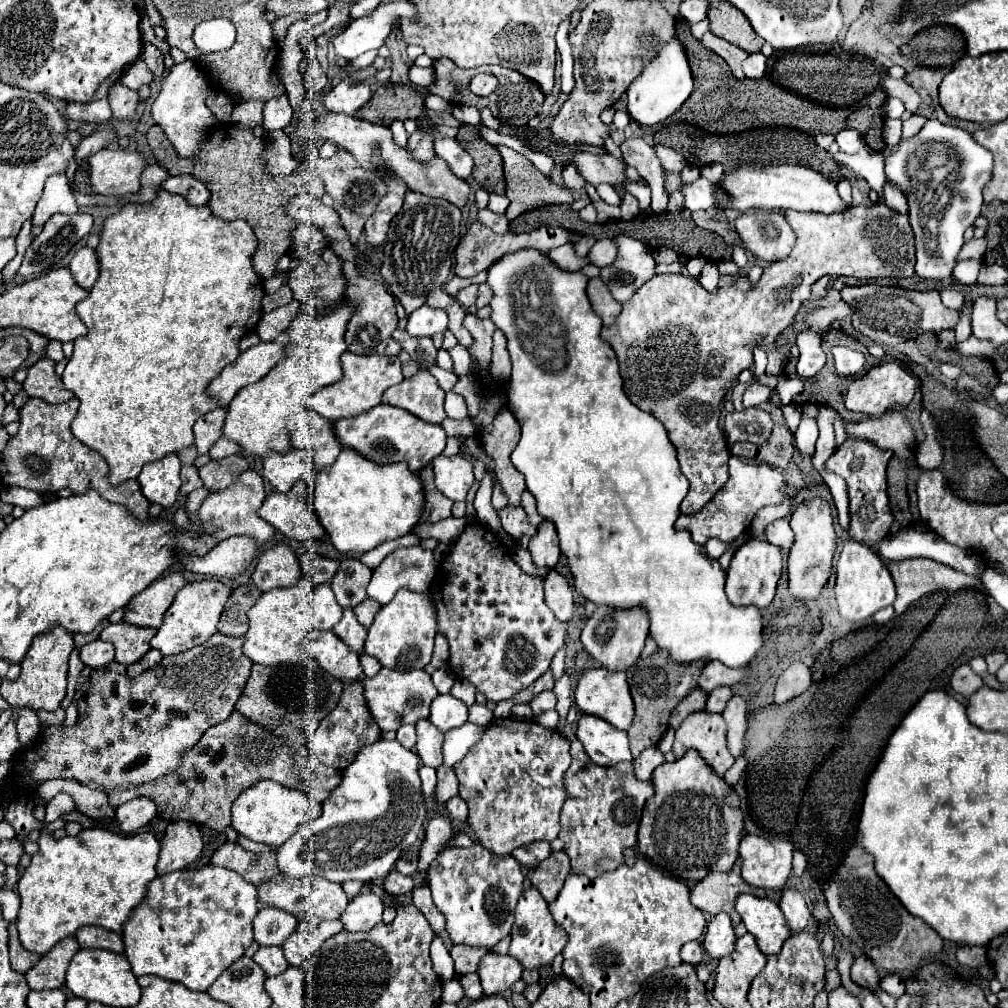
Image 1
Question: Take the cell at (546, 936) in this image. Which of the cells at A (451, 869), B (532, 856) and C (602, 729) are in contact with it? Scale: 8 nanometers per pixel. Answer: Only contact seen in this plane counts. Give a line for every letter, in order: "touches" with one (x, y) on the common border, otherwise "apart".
A: touches (513, 912)
B: apart
C: apart

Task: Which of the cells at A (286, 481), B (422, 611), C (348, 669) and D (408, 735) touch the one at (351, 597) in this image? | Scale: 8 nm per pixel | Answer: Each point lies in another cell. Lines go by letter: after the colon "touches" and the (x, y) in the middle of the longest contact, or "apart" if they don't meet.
A: apart
B: apart
C: apart
D: apart

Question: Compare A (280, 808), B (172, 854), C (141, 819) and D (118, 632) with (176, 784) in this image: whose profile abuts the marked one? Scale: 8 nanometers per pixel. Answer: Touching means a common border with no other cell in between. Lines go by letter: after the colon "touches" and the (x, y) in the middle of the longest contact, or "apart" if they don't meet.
A: touches (251, 787)
B: touches (186, 821)
C: touches (140, 796)
D: apart

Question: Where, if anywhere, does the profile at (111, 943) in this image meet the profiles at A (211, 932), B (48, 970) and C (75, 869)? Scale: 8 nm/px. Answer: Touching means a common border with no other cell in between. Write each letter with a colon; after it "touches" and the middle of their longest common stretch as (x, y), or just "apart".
A: touches (122, 941)
B: touches (77, 941)
C: touches (98, 927)

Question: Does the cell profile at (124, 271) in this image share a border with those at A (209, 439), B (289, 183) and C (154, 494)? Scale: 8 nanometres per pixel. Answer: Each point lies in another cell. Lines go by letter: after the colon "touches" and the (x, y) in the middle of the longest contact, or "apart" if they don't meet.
A: touches (198, 419)
B: touches (252, 231)
C: touches (155, 461)

